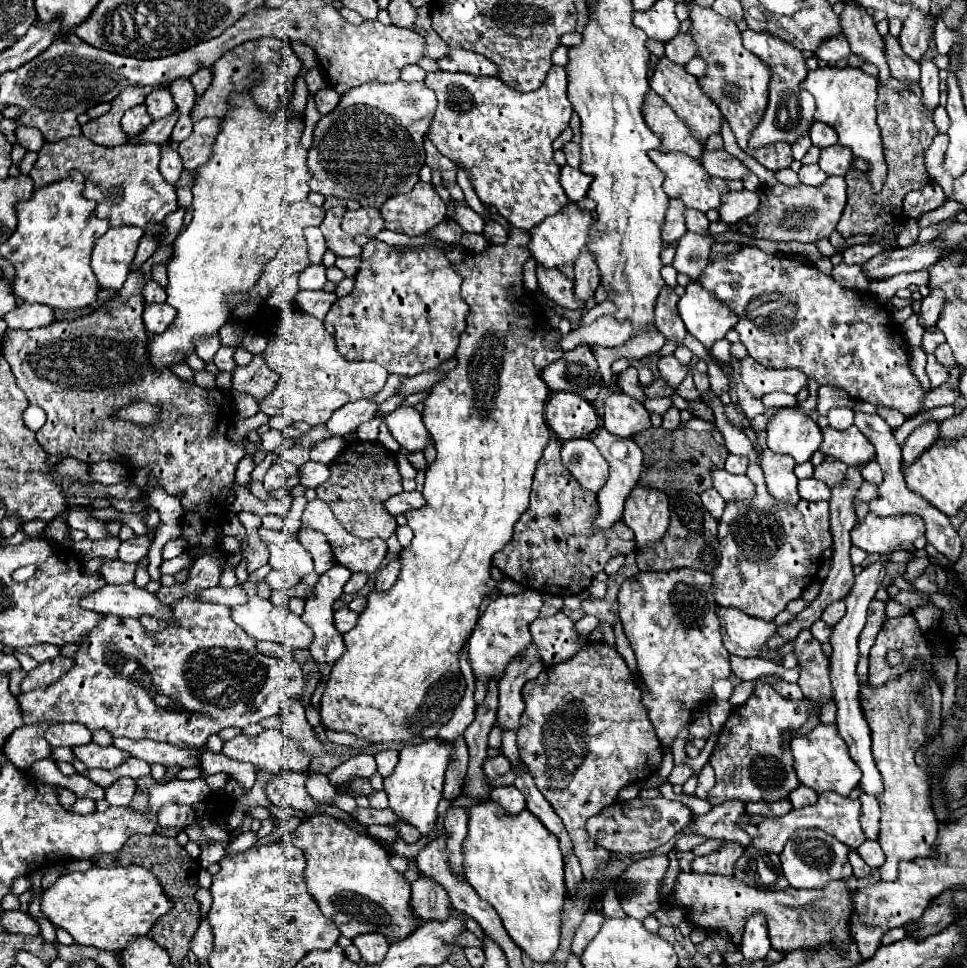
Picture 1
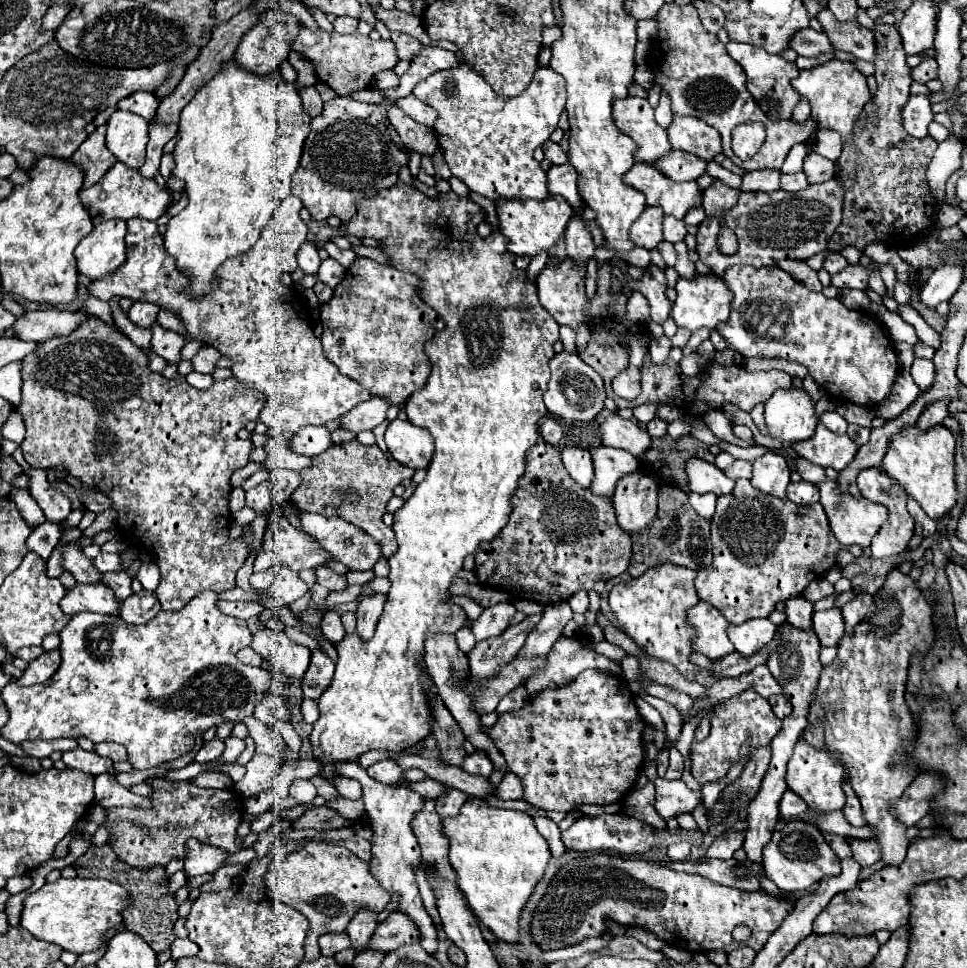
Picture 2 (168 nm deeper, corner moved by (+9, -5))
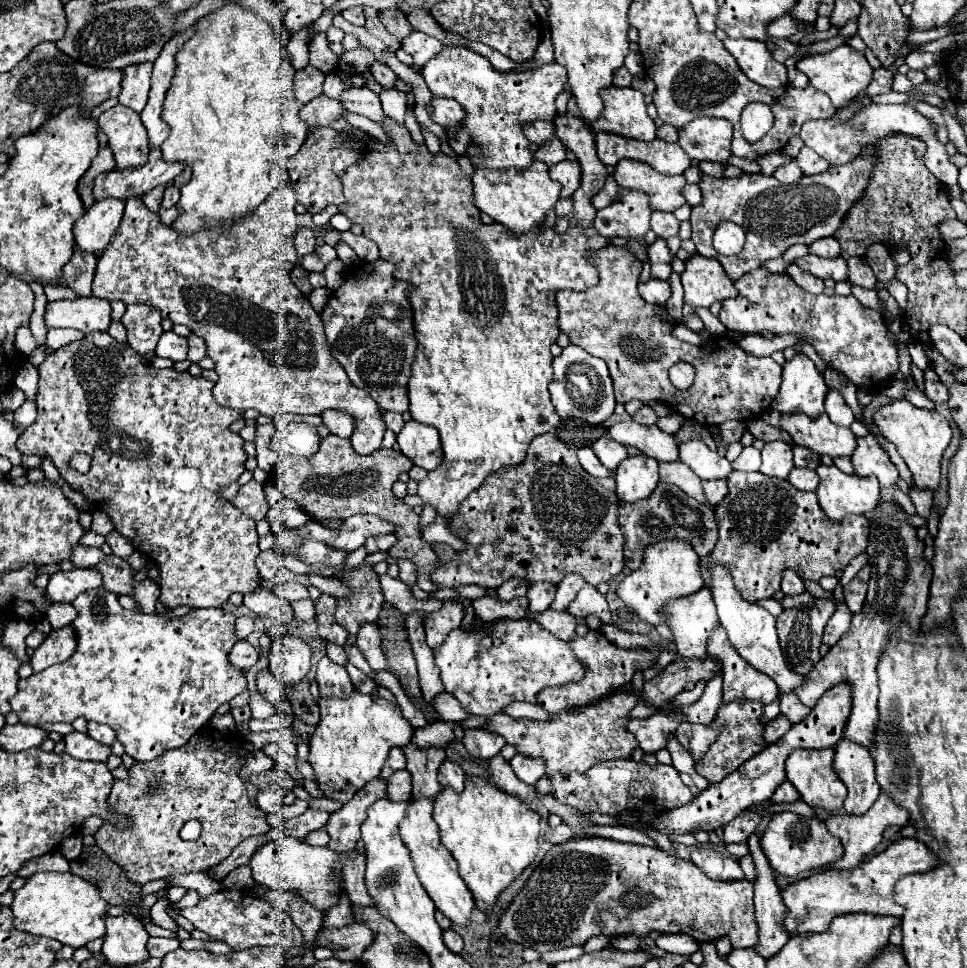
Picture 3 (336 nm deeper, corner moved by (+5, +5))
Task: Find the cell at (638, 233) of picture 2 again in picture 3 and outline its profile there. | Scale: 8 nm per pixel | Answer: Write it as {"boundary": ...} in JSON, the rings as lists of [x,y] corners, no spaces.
{"boundary":[[[629,190],[611,206],[597,210],[597,220],[593,224],[597,232],[607,238],[639,238],[649,230],[649,216],[651,208],[645,192]]]}

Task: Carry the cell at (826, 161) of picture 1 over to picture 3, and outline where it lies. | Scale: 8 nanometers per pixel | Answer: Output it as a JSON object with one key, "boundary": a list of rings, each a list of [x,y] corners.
{"boundary":[[[803,146],[801,152],[797,154],[795,158],[797,166],[803,170],[803,174],[819,174],[819,172],[825,172],[829,168],[829,164],[825,160],[821,160],[821,156],[817,156],[811,148]]]}

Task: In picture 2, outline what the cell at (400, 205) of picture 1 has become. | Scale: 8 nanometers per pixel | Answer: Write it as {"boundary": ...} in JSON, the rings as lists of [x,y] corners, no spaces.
{"boundary":[[[397,182],[395,186],[391,186],[389,190],[379,192],[373,200],[363,200],[357,206],[357,216],[351,218],[349,224],[345,224],[345,228],[349,230],[349,234],[357,236],[357,238],[377,238],[383,240],[383,252],[387,252],[393,260],[393,266],[403,270],[403,272],[413,272],[417,276],[423,278],[421,282],[421,298],[423,302],[427,302],[429,306],[433,306],[439,316],[445,320],[445,328],[441,332],[437,332],[433,336],[431,342],[425,344],[425,352],[433,364],[431,376],[427,380],[427,384],[413,392],[409,396],[409,400],[405,402],[405,412],[409,416],[409,422],[415,426],[421,426],[425,430],[429,430],[429,434],[433,436],[435,442],[435,452],[433,458],[427,466],[427,478],[417,486],[417,490],[413,492],[413,496],[403,504],[403,508],[399,508],[395,512],[395,522],[393,522],[393,530],[397,534],[397,544],[399,550],[389,558],[389,596],[385,602],[385,610],[377,622],[375,634],[369,640],[363,640],[357,632],[353,634],[345,634],[345,638],[341,642],[335,644],[337,648],[337,670],[335,676],[331,680],[331,684],[327,686],[327,690],[321,694],[321,698],[317,700],[319,706],[319,720],[313,724],[313,732],[311,732],[311,744],[315,748],[315,758],[323,762],[323,774],[325,778],[337,776],[337,772],[333,770],[333,764],[337,762],[353,762],[359,760],[361,754],[369,752],[369,750],[393,750],[393,752],[403,752],[405,748],[415,746],[417,742],[425,740],[431,734],[433,728],[433,710],[431,710],[431,702],[429,702],[429,694],[427,688],[433,684],[431,676],[421,668],[423,664],[423,650],[425,650],[425,636],[427,634],[455,634],[467,620],[467,614],[461,606],[455,606],[449,602],[449,598],[453,598],[451,594],[451,584],[455,578],[459,578],[459,572],[463,570],[463,560],[467,556],[475,556],[481,550],[481,544],[491,542],[501,528],[509,522],[509,514],[511,514],[511,496],[515,494],[517,486],[519,486],[519,478],[525,472],[525,456],[529,452],[529,448],[537,442],[539,438],[539,422],[541,418],[547,416],[545,404],[543,404],[543,390],[547,390],[547,380],[549,380],[549,360],[553,358],[553,342],[559,338],[559,324],[551,318],[551,314],[537,302],[537,288],[535,284],[527,282],[525,278],[525,270],[517,270],[515,268],[515,256],[505,248],[507,246],[507,238],[505,236],[489,236],[489,238],[481,238],[477,234],[477,224],[485,220],[485,212],[481,206],[475,204],[469,198],[459,198],[455,192],[441,196],[439,200],[431,200],[427,198],[423,192],[419,192],[415,186],[407,186],[403,182]]]}

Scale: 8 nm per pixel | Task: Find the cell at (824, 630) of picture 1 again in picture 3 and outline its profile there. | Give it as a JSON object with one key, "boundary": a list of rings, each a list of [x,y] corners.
{"boundary":[[[789,568],[783,572],[781,592],[783,592],[783,594],[801,594],[801,592],[805,592],[803,580],[801,580],[793,570],[789,570]]]}

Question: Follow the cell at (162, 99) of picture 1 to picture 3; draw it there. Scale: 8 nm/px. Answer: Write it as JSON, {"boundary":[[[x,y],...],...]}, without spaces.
{"boundary":[[[141,62],[141,64],[129,64],[123,72],[121,82],[121,94],[119,102],[135,112],[141,112],[147,104],[147,92],[151,88],[151,68],[153,62]]]}

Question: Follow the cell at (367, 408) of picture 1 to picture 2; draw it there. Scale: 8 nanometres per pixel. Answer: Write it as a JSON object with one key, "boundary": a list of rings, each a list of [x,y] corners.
{"boundary":[[[305,426],[293,436],[289,444],[297,454],[317,456],[325,452],[333,442],[331,442],[331,432],[327,426]]]}

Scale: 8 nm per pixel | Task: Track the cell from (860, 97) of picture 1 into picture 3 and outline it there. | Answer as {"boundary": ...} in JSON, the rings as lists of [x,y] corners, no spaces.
{"boundary":[[[843,44],[843,46],[839,46],[839,48],[831,50],[831,52],[807,56],[807,58],[803,58],[803,60],[797,62],[797,68],[803,74],[809,76],[813,88],[825,92],[831,98],[831,102],[833,102],[835,108],[847,106],[853,98],[857,98],[861,92],[865,92],[865,88],[871,82],[871,74],[873,74],[873,68],[869,66],[865,54],[853,50],[849,44]]]}

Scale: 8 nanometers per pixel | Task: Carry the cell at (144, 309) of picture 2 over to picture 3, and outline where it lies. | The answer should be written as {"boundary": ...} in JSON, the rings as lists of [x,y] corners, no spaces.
{"boundary":[[[131,304],[127,306],[121,322],[127,328],[127,342],[135,352],[147,354],[155,350],[157,340],[163,334],[161,314],[157,312],[157,308],[145,304]]]}

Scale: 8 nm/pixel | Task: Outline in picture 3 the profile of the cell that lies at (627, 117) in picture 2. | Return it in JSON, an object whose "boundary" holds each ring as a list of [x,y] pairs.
{"boundary":[[[609,86],[601,90],[601,100],[601,116],[597,122],[589,122],[593,132],[611,132],[645,142],[655,140],[655,124],[647,114],[647,106],[639,90]]]}

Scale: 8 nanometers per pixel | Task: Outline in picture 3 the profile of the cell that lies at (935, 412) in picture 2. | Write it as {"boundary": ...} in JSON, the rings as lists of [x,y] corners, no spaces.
{"boundary":[[[927,368],[925,370],[925,396],[933,402],[947,402],[949,398],[949,392],[947,388],[941,384],[939,376],[933,372],[933,368]]]}

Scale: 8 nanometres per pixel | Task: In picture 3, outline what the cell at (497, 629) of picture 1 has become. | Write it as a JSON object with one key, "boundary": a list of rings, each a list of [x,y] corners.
{"boundary":[[[517,578],[507,580],[505,584],[501,584],[497,588],[501,600],[513,600],[513,598],[519,598],[519,596],[527,596],[527,590],[529,590],[529,582],[527,580],[517,580]]]}

